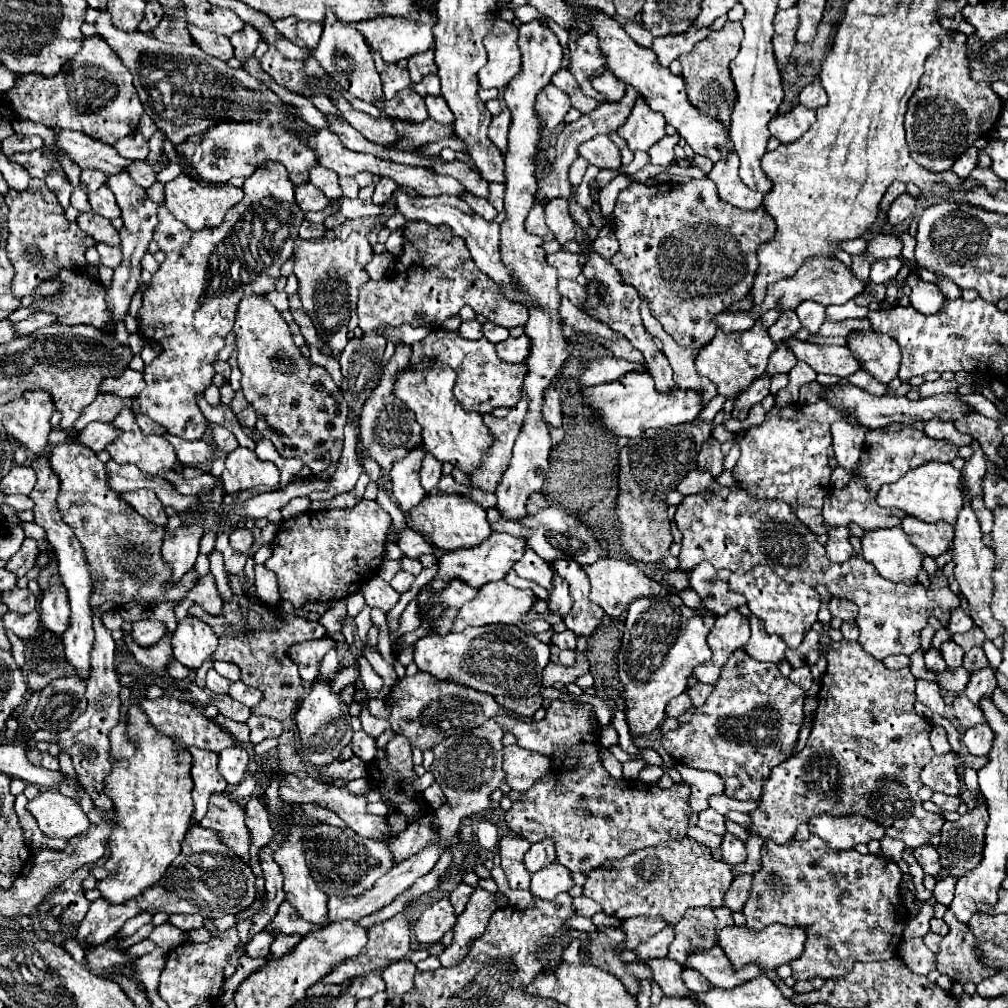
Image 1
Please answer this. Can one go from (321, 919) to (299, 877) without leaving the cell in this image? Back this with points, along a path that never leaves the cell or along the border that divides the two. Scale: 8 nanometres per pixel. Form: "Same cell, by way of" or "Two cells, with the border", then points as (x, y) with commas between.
Same cell, by way of (307, 901)

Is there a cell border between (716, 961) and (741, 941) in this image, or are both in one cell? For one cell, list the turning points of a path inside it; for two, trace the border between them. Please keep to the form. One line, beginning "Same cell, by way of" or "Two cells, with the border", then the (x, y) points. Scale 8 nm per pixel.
Two cells, with the border (718, 944), (731, 962), (732, 968), (740, 971), (745, 965), (755, 964), (764, 971), (764, 974)

